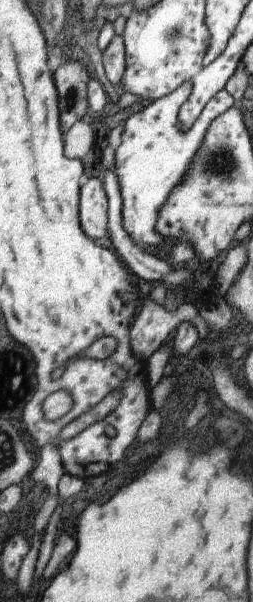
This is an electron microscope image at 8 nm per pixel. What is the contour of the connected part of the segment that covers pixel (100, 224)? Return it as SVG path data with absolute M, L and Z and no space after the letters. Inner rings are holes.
M90 178L80 192L80 224L90 238L108 236L108 198L103 182Z

